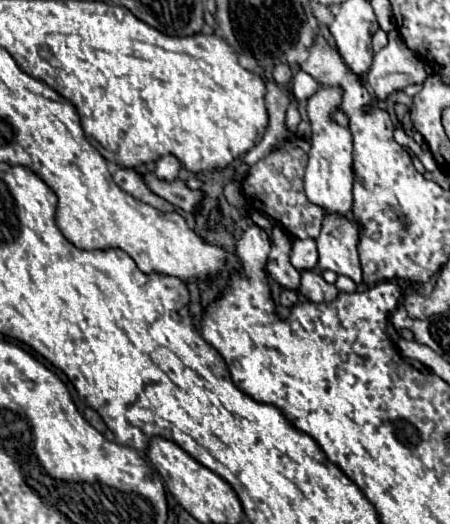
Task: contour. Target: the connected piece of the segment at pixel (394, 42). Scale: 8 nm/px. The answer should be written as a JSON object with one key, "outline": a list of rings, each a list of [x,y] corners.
{"outline":[[[390,31],[388,45],[374,55],[372,69],[366,79],[376,99],[386,101],[394,91],[402,91],[404,87],[422,83],[424,79],[426,73],[422,59],[406,47],[398,31]]]}

